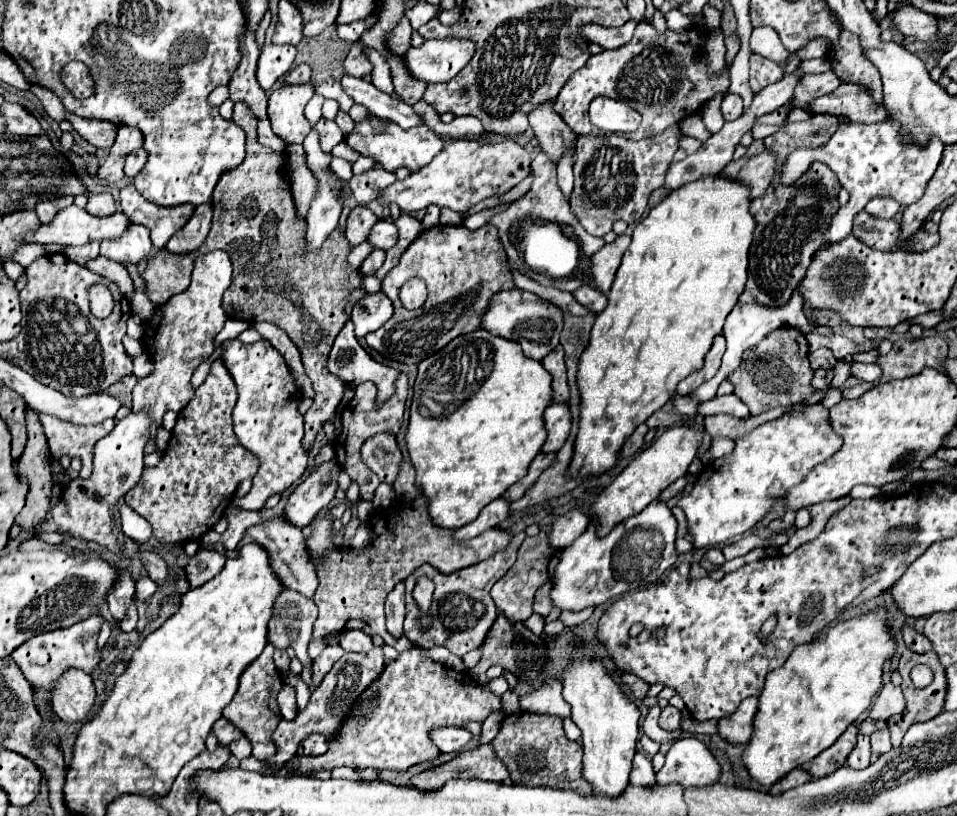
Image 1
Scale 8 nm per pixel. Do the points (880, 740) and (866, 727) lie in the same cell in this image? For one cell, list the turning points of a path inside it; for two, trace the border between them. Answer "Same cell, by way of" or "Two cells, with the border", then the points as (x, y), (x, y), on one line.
Two cells, with the border (870, 737), (872, 734), (874, 734), (874, 732), (877, 732), (878, 730), (887, 729)

